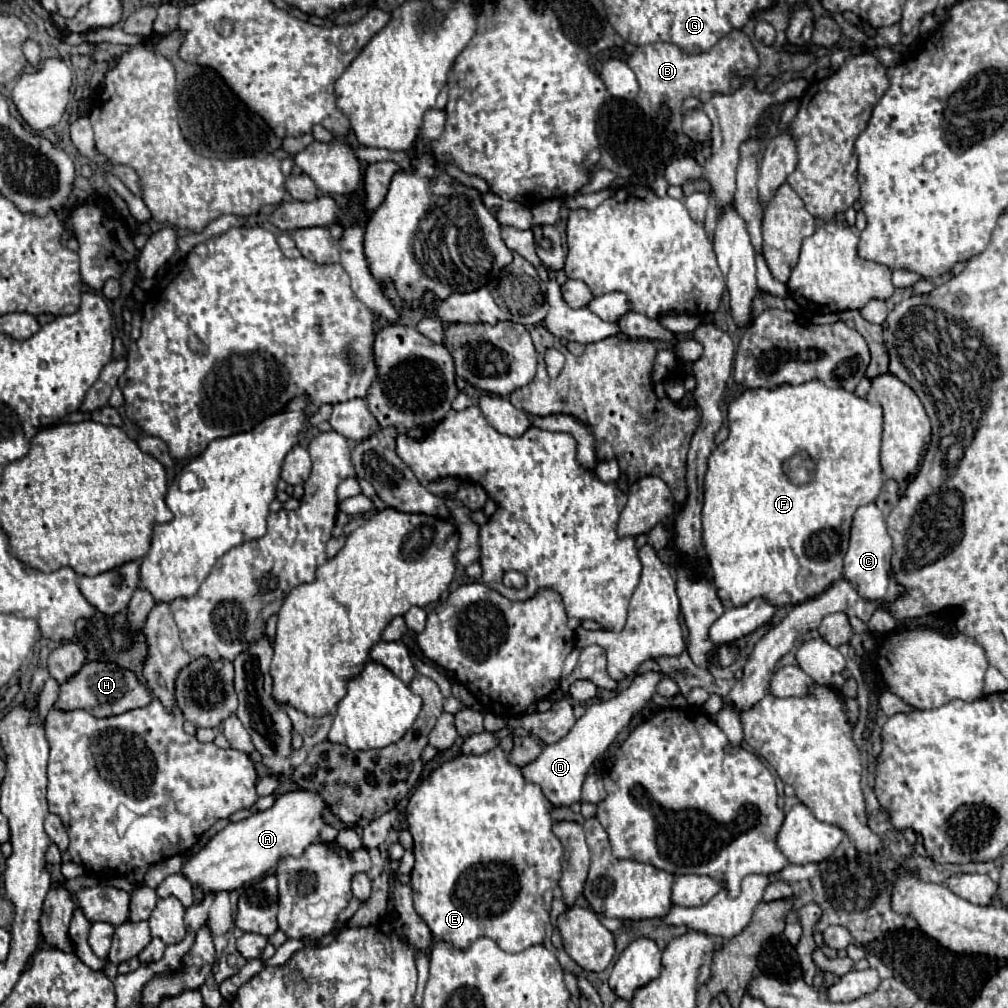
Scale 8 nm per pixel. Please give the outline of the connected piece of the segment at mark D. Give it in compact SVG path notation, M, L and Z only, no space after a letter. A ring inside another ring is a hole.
M664 673L636 675L632 685L626 691L622 691L620 695L616 695L614 699L590 705L564 739L560 739L558 743L546 745L542 749L542 753L538 755L538 761L532 761L530 765L520 767L522 777L526 777L526 781L530 781L530 783L542 785L542 793L550 801L552 807L580 803L580 789L582 789L582 783L584 783L592 763L596 761L598 755L602 755L610 747L610 743L616 739L616 735L630 723L632 715L638 713L646 705L646 701L652 699L656 685L662 677L664 677Z

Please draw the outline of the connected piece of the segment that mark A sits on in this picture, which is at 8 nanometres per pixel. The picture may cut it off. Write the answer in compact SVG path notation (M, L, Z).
M290 791L284 793L276 799L276 803L260 813L250 815L244 821L238 823L230 823L226 829L222 829L218 835L212 837L212 841L208 841L208 845L204 849L200 849L196 855L192 855L184 865L182 865L182 873L196 885L200 885L204 891L210 893L218 893L218 891L232 891L238 889L244 883L250 883L254 879L264 877L272 867L276 867L276 863L284 857L300 857L308 845L312 845L318 837L320 831L324 827L324 809L326 809L326 801L322 801L320 793L314 791Z

